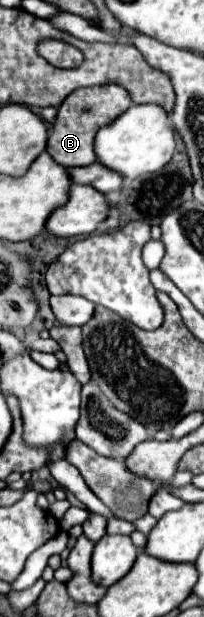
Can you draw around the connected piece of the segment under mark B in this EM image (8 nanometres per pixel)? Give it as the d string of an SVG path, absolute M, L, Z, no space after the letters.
M105 84L105 86L91 86L91 88L79 88L73 94L65 98L65 102L59 106L57 118L51 126L49 140L47 140L47 152L55 162L59 162L65 168L71 166L87 166L95 162L93 154L93 136L95 132L113 122L119 114L123 114L131 106L131 98L125 88L117 84Z

